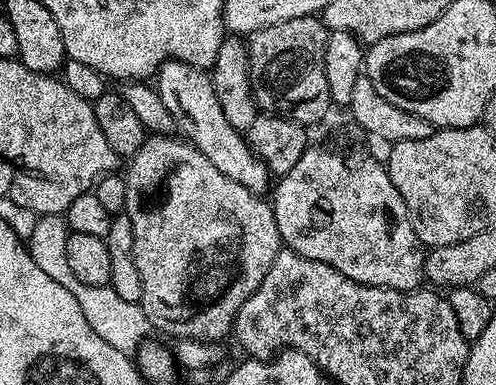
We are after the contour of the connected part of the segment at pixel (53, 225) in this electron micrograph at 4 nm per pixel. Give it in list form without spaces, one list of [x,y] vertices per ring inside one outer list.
[[[47,213],[38,216],[35,227],[27,239],[29,254],[31,259],[35,259],[35,264],[44,271],[50,279],[55,279],[55,283],[60,283],[62,287],[67,287],[75,299],[79,299],[79,307],[91,323],[92,329],[100,335],[111,347],[118,351],[133,355],[136,354],[143,338],[146,336],[147,322],[140,304],[136,300],[119,295],[109,285],[103,287],[87,287],[87,283],[82,283],[71,271],[67,264],[67,239],[69,238],[69,224],[65,222],[64,216],[59,213]]]

